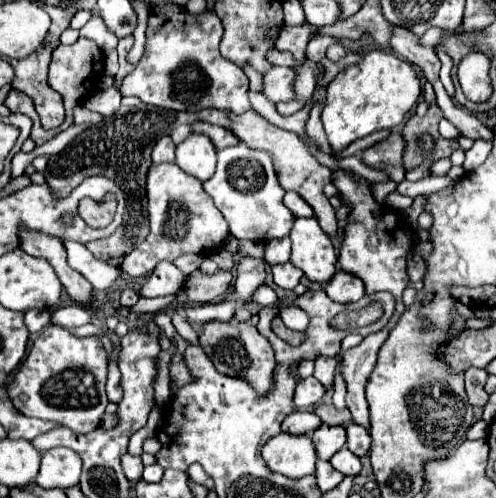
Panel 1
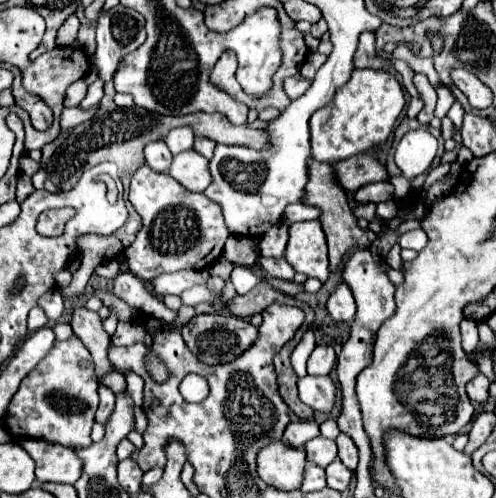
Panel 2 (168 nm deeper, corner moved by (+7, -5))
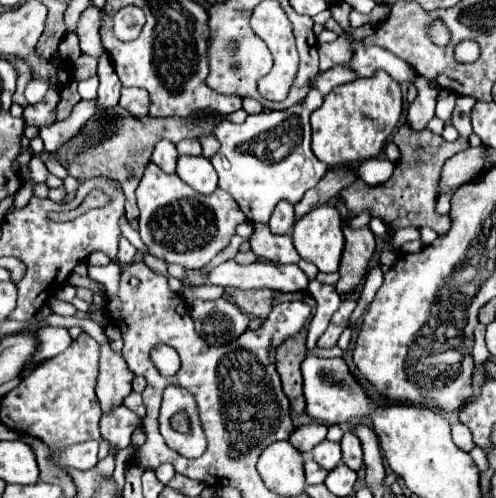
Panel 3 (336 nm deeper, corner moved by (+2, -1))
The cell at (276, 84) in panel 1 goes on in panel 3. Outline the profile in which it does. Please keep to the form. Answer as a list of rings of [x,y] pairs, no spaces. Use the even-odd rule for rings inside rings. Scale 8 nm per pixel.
[[[337,65],[321,75],[317,75],[313,79],[313,87],[317,87],[323,95],[327,95],[333,87],[337,85],[343,85],[343,83],[349,83],[349,81],[355,81],[359,75],[349,67],[349,65]]]

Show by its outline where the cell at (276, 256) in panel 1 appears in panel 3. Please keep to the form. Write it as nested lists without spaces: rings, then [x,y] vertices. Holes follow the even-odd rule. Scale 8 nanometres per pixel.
[[[279,201],[271,219],[269,219],[269,227],[275,235],[283,235],[285,231],[291,231],[295,223],[295,213],[293,213],[293,205],[289,201]]]

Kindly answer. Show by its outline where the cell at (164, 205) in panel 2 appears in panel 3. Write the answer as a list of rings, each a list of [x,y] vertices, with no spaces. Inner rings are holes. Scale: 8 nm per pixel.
[[[149,163],[145,169],[145,175],[137,187],[137,205],[141,209],[139,215],[139,233],[143,243],[147,245],[147,251],[159,259],[165,259],[167,263],[179,263],[187,269],[201,269],[205,267],[221,249],[225,249],[235,235],[237,225],[245,223],[247,217],[239,209],[237,201],[223,189],[217,189],[211,195],[201,195],[195,189],[191,189],[187,183],[179,179],[179,175],[167,175],[163,173],[155,163]]]

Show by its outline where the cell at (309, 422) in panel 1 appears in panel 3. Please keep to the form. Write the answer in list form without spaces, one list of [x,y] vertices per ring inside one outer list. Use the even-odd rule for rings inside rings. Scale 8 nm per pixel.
[[[311,423],[295,429],[295,433],[289,437],[291,445],[301,451],[301,453],[311,453],[315,445],[319,445],[327,435],[327,425],[321,423]]]

